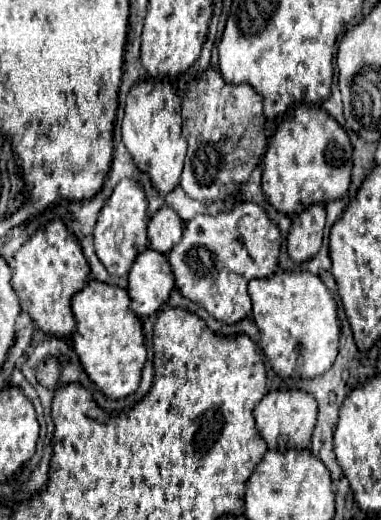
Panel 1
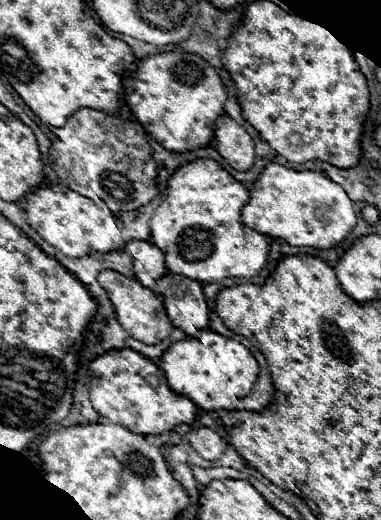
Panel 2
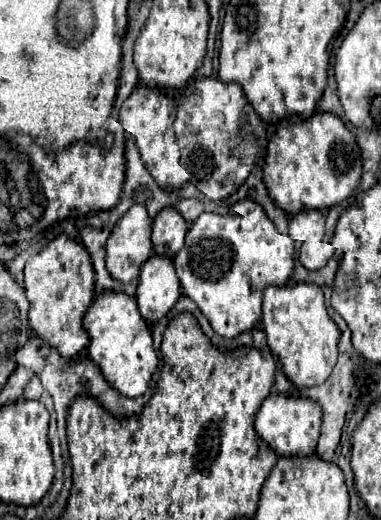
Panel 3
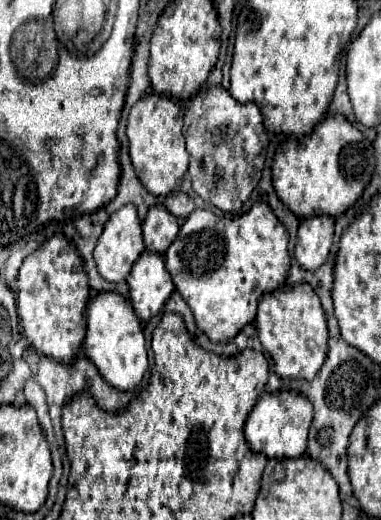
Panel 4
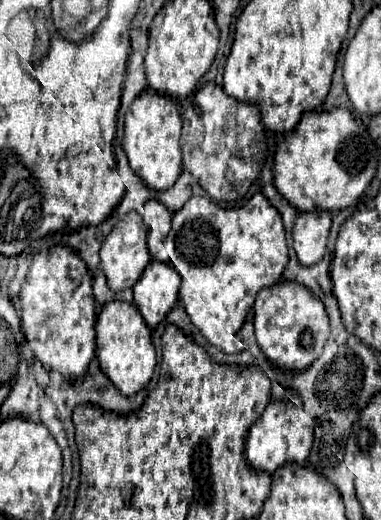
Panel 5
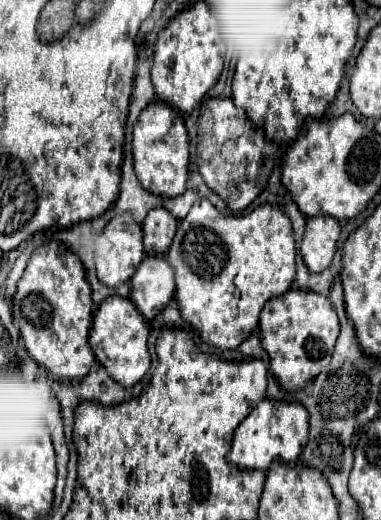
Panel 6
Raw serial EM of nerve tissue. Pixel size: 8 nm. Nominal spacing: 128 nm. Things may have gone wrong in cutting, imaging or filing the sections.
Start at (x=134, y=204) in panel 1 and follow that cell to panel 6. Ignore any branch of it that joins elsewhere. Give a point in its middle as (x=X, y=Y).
(x=119, y=251)

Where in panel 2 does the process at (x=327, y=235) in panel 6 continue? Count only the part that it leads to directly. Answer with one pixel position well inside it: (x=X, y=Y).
(x=233, y=141)

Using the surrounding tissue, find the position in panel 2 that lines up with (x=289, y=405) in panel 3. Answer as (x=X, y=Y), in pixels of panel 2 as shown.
(x=355, y=259)

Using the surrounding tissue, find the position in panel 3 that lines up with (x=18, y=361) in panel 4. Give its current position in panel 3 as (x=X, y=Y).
(x=25, y=364)

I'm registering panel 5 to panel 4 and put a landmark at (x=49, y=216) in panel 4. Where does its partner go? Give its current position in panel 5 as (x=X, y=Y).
(x=55, y=223)

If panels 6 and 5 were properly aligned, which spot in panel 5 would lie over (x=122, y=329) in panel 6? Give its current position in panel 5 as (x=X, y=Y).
(x=128, y=336)

